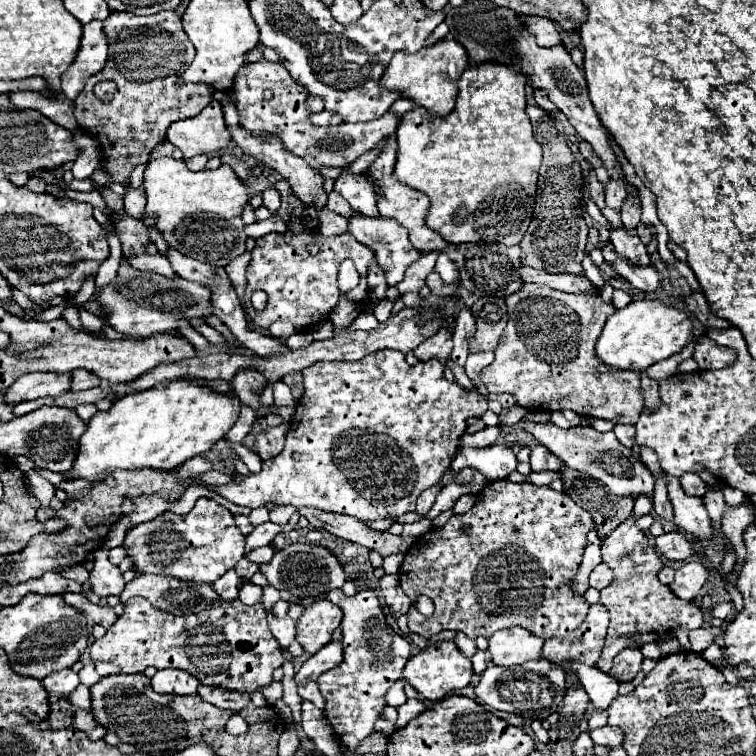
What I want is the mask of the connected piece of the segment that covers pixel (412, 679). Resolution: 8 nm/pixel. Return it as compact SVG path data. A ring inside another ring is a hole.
M440 641L436 645L428 645L418 655L412 655L404 667L404 679L428 701L440 701L456 689L470 685L474 671L470 659L456 647L454 641Z

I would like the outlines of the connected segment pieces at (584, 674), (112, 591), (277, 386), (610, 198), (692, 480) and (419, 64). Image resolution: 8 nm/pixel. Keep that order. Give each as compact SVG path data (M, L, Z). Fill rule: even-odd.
M574 665L574 671L578 673L580 683L595 709L606 710L618 695L618 681L610 673L586 665Z
M100 547L96 551L94 559L94 569L90 571L90 587L98 597L108 597L108 595L120 595L124 589L124 579L122 573L116 565L110 563L106 557L106 547Z
M282 381L274 383L274 401L286 401L286 405L294 405L290 387L286 383L282 383Z
M610 181L606 185L606 205L612 207L612 209L620 209L624 201L626 201L624 187L620 183L616 183L616 181Z
M684 473L684 475L680 477L680 483L682 483L682 489L684 489L688 495L698 495L698 497L702 497L702 495L706 493L706 489L708 489L708 485L706 485L696 473Z
M440 39L434 45L420 49L418 53L394 53L390 65L382 75L382 87L402 91L402 97L416 101L430 113L448 115L456 103L456 79L468 69L468 53L454 39Z

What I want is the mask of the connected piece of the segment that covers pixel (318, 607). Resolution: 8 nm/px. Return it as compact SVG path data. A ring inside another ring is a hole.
M328 599L316 601L304 609L302 617L296 621L296 641L314 655L324 645L330 643L332 633L340 627L342 609Z

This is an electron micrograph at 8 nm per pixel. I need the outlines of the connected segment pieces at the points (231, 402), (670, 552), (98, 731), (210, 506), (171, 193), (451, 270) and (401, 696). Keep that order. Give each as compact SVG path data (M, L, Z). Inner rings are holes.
M194 379L166 381L148 391L124 395L108 411L98 411L90 419L72 469L64 477L96 483L116 469L174 469L190 457L210 451L234 425L238 411L240 401L236 397L210 391Z
M672 531L672 533L662 533L656 537L656 549L670 561L686 561L692 553L694 547L688 541L688 537L680 531Z
M76 711L76 715L74 715L74 729L84 731L90 739L102 739L106 735L106 729L102 729L102 725L98 725L94 721L90 711Z
M200 497L188 515L164 511L156 519L132 527L124 537L124 549L136 575L156 573L182 581L214 583L244 557L244 541L232 513L214 499Z
M152 159L146 163L144 181L146 207L144 213L156 221L164 241L186 257L226 267L234 257L244 253L246 233L242 209L248 203L248 187L236 177L230 165L210 171L190 171L184 159Z
M440 253L434 271L440 275L440 279L444 281L444 285L460 285L460 273L458 267L452 259L446 257L446 253Z
M398 679L398 681L396 681L396 683L390 687L390 691L386 693L386 701L388 701L388 705L398 707L398 705L402 705L402 703L406 701L404 685L406 685L406 681L404 681L404 679Z

